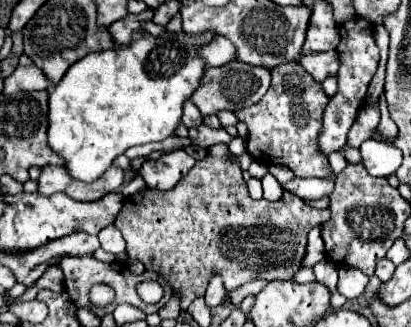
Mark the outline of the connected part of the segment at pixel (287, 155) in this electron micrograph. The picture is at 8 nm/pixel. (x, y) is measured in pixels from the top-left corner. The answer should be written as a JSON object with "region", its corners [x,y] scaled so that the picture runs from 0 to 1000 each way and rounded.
{"region":[[[727,190],[679,196],[659,214],[659,263],[635,312],[606,330],[572,336],[582,373],[601,379],[606,422],[601,422],[601,465],[606,477],[640,502],[689,502],[718,538],[747,544],[800,544],[810,532],[796,483],[776,459],[776,398],[786,385],[786,336],[800,312],[800,294],[786,281],[781,257],[757,239],[727,202]]]}

